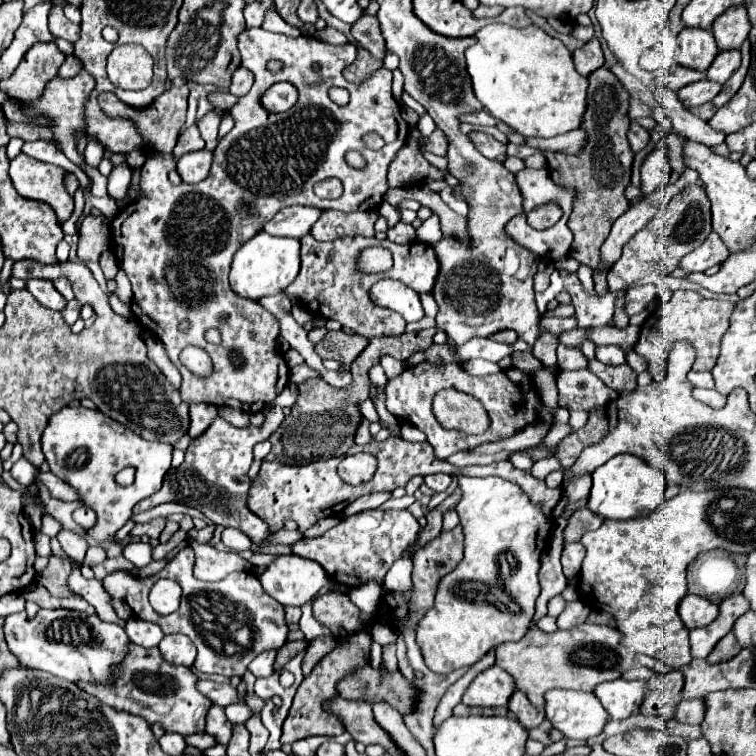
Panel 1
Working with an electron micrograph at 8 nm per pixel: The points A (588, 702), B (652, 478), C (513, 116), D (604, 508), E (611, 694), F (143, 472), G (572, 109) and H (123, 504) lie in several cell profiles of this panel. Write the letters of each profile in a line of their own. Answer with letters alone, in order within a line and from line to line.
A
B D
C G
E
F H

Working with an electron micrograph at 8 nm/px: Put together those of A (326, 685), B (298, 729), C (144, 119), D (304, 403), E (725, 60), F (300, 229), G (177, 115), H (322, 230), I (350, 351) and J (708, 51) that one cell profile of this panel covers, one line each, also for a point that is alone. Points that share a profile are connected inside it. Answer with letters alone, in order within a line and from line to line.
A B
C G
D
E
F
H
I
J

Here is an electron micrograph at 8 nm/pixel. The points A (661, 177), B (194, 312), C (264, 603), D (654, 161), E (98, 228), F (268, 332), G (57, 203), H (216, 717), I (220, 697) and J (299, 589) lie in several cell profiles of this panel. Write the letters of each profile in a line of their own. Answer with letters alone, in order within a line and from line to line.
A D
B F
C
E
G
H
I
J

